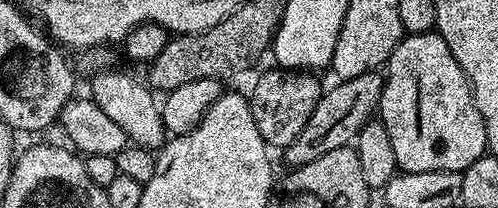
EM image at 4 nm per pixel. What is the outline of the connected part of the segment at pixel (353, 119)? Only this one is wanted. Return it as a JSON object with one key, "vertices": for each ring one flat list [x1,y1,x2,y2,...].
{"vertices":[[378,70,369,73,361,73,361,77,353,77,345,79,334,84,336,87,327,87,323,96,317,101,317,109,313,109,313,117,309,117,309,121,305,121,305,129,301,129,301,133,297,133,297,137,293,137,293,141,285,149,287,155,287,167,294,169,301,165,309,165,309,161,317,161,317,157,323,156,325,153,331,152,333,149,341,149,348,146,358,135,359,130,372,122,373,116,379,110,379,102,381,101,381,93,383,92,383,75]]}

